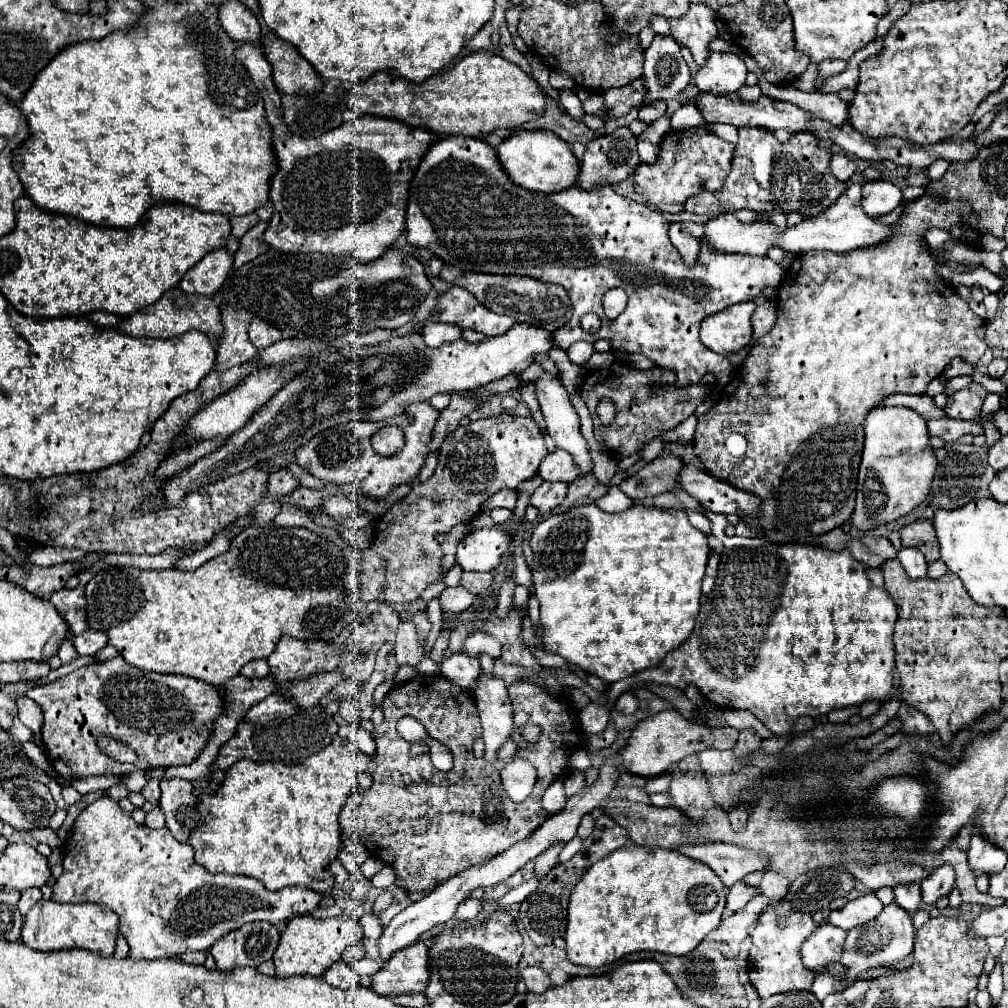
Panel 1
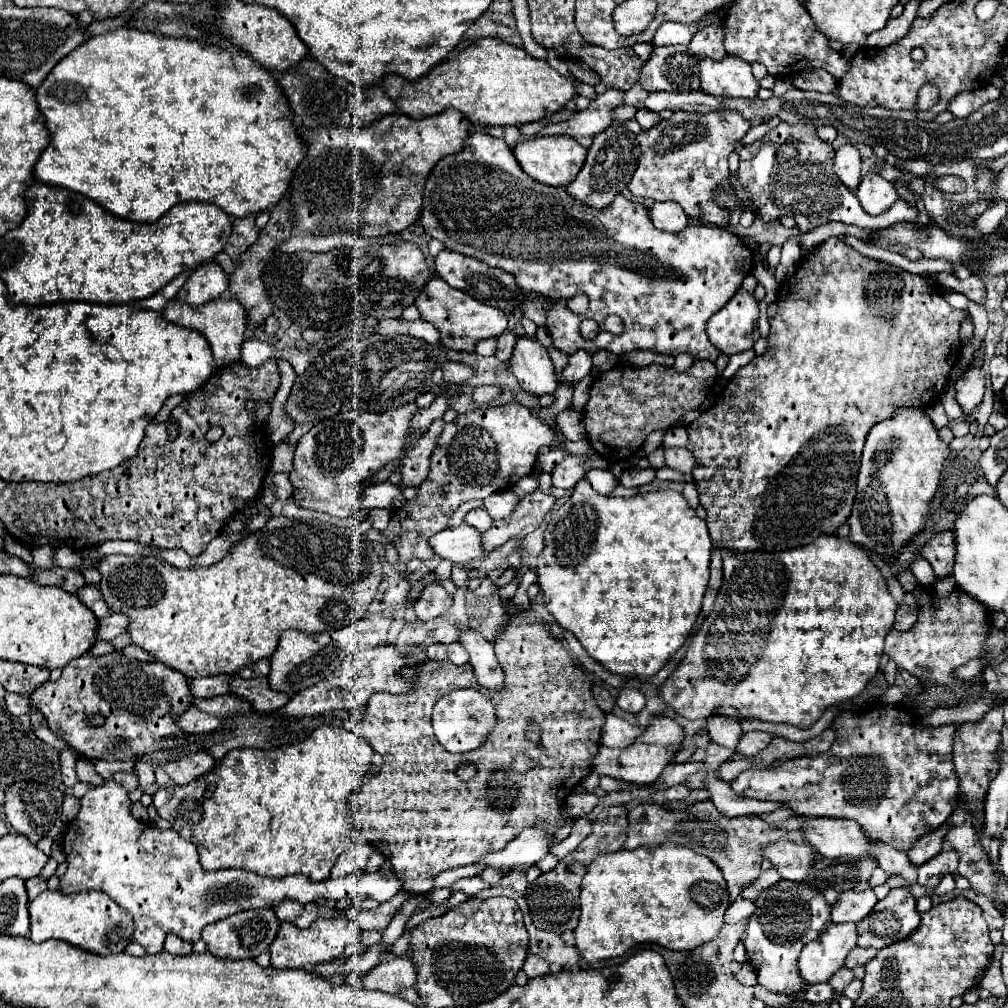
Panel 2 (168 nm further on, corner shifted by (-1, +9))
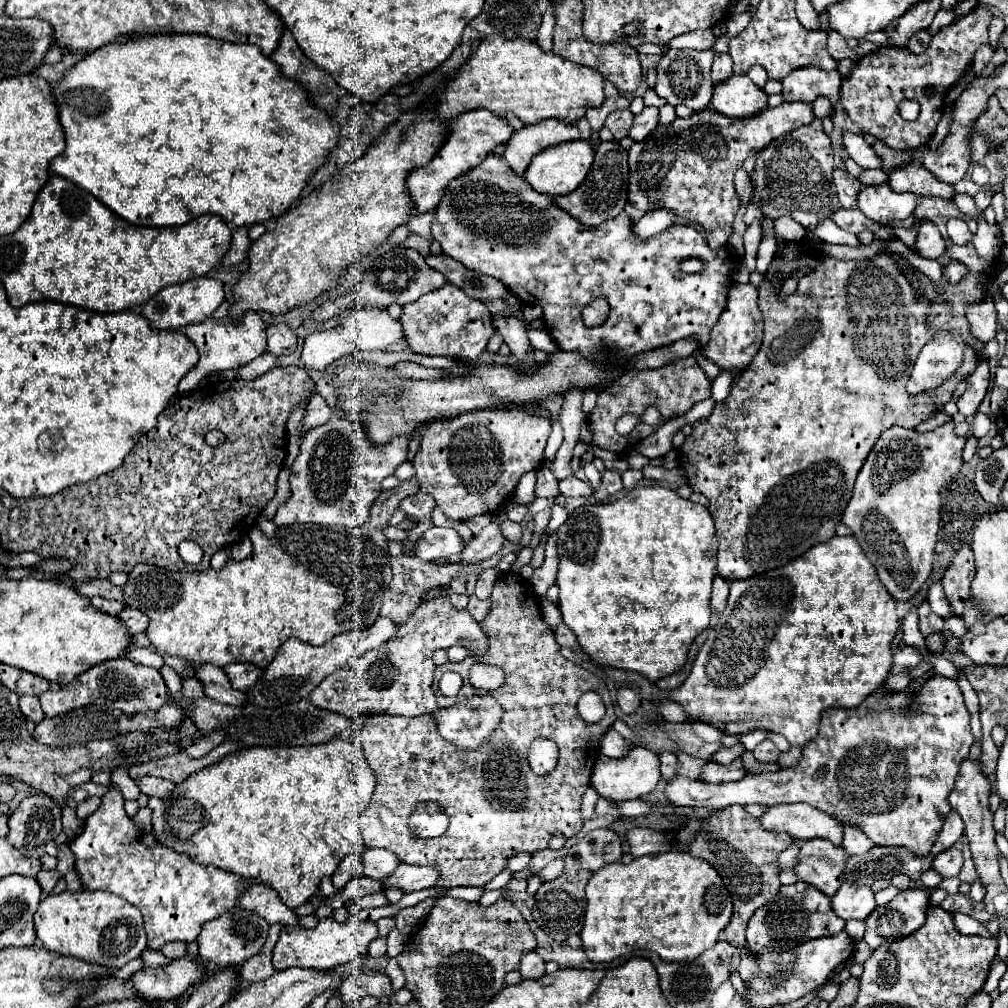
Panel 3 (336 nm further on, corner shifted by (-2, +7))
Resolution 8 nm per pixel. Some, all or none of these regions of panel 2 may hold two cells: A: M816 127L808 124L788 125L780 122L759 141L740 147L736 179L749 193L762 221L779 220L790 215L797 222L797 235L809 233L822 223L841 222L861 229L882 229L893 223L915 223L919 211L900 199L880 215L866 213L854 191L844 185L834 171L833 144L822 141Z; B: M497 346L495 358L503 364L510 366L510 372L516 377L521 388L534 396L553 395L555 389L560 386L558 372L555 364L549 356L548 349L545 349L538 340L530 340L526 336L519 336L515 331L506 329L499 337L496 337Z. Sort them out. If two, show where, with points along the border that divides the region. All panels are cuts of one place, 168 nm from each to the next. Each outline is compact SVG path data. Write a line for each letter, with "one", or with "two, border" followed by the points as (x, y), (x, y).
A: one
B: two, border (520, 336), (508, 360), (509, 364)

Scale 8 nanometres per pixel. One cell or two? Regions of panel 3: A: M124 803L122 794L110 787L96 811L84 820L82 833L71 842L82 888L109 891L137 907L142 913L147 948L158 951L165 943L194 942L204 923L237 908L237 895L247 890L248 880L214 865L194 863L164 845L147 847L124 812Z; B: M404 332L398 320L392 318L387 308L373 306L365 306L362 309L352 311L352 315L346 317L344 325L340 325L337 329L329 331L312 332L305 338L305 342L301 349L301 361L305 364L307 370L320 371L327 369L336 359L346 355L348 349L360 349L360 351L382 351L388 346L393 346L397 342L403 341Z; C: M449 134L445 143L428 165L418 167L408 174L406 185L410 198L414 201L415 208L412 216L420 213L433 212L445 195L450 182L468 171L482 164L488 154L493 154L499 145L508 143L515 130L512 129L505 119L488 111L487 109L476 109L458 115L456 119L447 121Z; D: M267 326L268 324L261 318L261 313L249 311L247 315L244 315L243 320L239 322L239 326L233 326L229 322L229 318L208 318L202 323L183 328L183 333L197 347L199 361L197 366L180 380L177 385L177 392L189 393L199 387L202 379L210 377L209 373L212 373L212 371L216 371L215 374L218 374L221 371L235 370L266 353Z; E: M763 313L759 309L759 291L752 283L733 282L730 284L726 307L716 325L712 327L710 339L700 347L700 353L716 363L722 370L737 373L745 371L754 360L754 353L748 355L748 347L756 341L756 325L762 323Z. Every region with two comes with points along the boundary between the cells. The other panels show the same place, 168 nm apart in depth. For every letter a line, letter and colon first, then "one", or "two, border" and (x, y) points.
A: one
B: one
C: one
D: one
E: one

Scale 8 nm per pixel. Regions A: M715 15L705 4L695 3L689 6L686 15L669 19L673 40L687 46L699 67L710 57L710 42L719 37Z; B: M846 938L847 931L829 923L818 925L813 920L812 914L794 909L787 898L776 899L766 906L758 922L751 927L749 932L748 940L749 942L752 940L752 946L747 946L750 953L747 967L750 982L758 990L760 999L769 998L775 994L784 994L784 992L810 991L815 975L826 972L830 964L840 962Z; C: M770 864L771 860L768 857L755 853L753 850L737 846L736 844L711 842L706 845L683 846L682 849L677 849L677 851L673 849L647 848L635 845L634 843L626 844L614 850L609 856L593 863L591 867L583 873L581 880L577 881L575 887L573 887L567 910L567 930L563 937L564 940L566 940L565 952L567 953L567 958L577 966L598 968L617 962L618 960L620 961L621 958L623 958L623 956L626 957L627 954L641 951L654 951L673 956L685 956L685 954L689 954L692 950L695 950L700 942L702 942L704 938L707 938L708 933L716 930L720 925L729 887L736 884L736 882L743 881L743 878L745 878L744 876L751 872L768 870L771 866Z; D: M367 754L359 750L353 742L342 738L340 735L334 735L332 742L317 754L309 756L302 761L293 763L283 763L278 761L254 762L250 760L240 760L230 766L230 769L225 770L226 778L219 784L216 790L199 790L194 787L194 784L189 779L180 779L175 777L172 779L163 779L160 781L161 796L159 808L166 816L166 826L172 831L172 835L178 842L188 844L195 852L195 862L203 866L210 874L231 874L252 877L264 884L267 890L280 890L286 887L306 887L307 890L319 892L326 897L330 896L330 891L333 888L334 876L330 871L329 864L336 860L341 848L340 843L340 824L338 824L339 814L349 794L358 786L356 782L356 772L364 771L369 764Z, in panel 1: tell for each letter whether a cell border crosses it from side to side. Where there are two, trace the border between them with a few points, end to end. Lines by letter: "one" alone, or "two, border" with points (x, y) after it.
A: one
B: two, border (818, 925), (801, 944), (799, 952), (801, 962), (814, 975)
C: two, border (677, 851), (705, 863), (728, 887)
D: one

